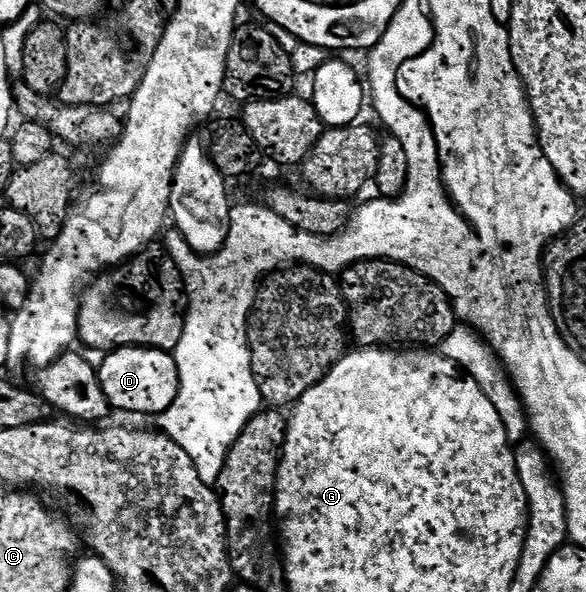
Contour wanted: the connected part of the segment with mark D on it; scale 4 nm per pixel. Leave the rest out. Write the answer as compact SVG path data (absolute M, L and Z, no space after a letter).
M118 348L97 368L97 377L107 394L110 405L121 412L138 412L141 416L156 417L165 412L179 394L179 372L172 352L158 348Z

